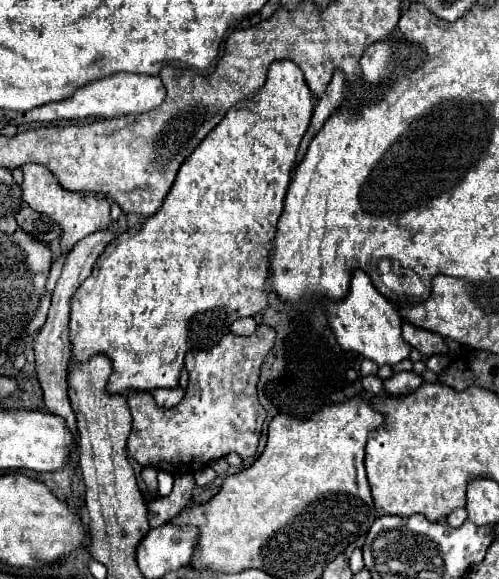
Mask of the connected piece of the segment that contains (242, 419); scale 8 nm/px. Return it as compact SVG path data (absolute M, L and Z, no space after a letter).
M258 326L252 336L226 334L214 350L188 354L188 388L180 404L172 410L160 410L151 392L129 392L132 432L128 452L140 466L152 466L172 476L196 474L210 462L236 452L242 460L256 454L266 410L256 396L260 366L274 346L274 330Z

